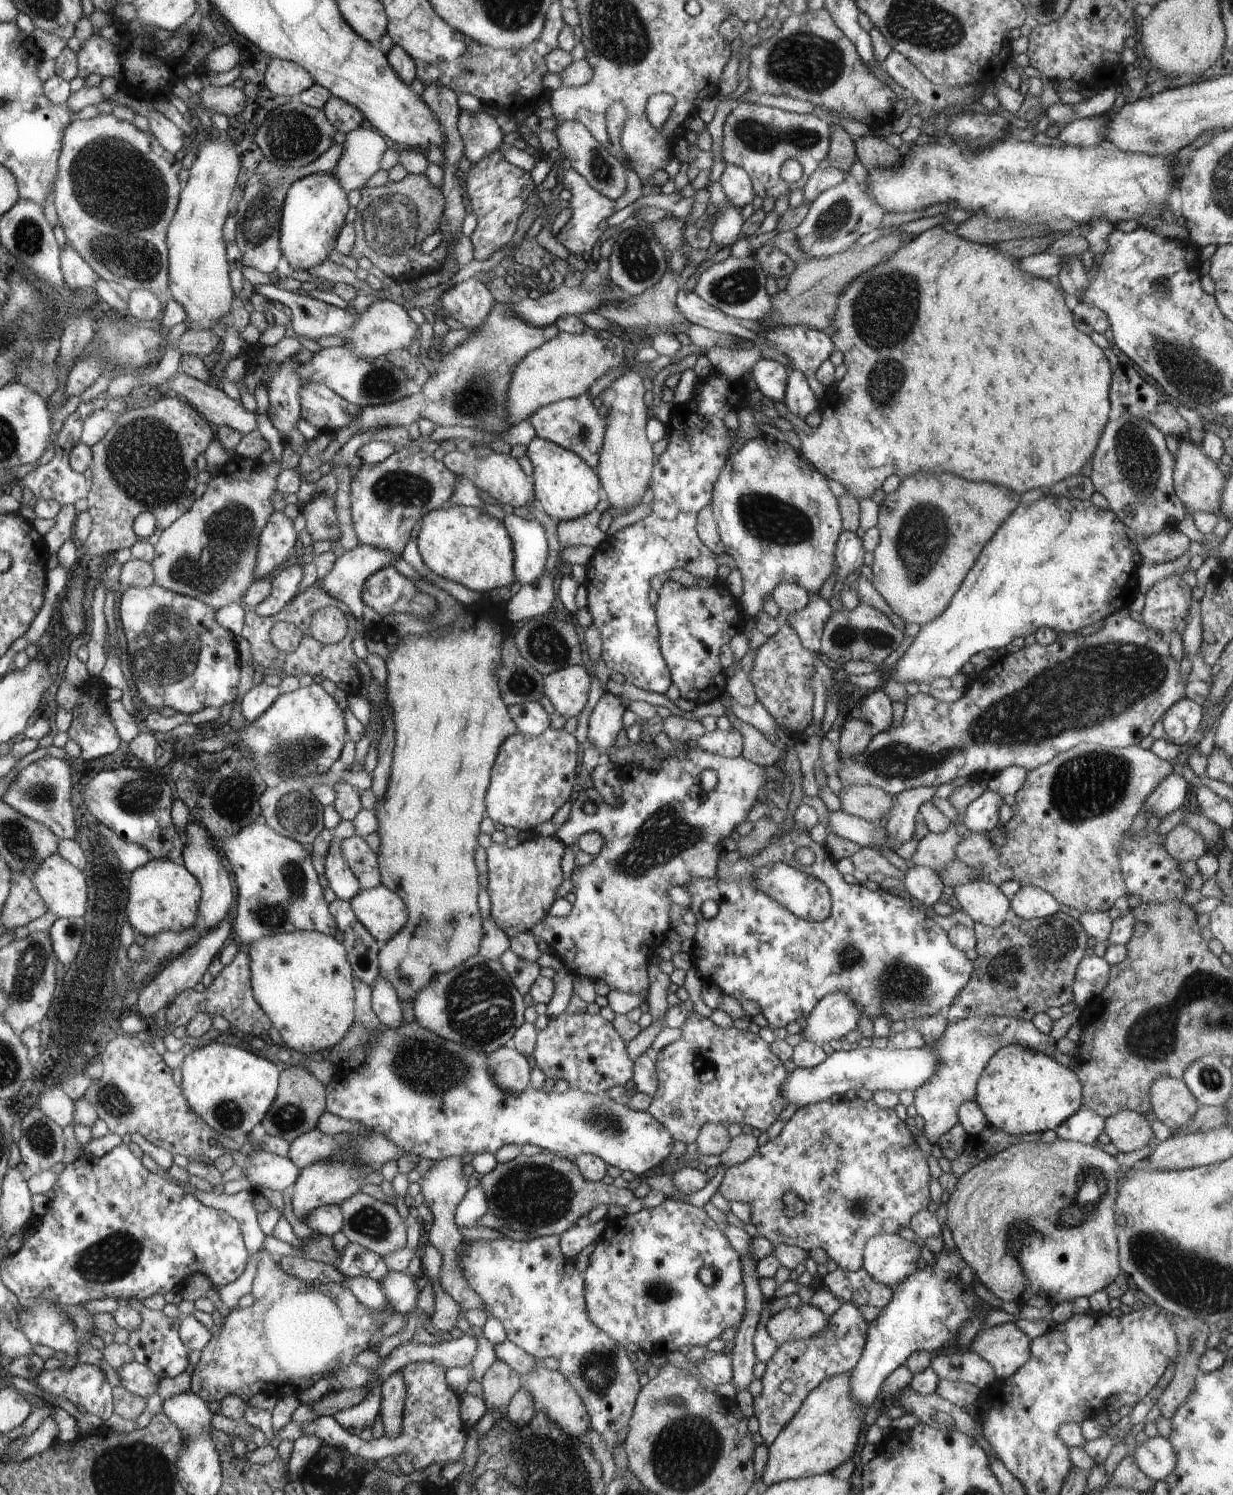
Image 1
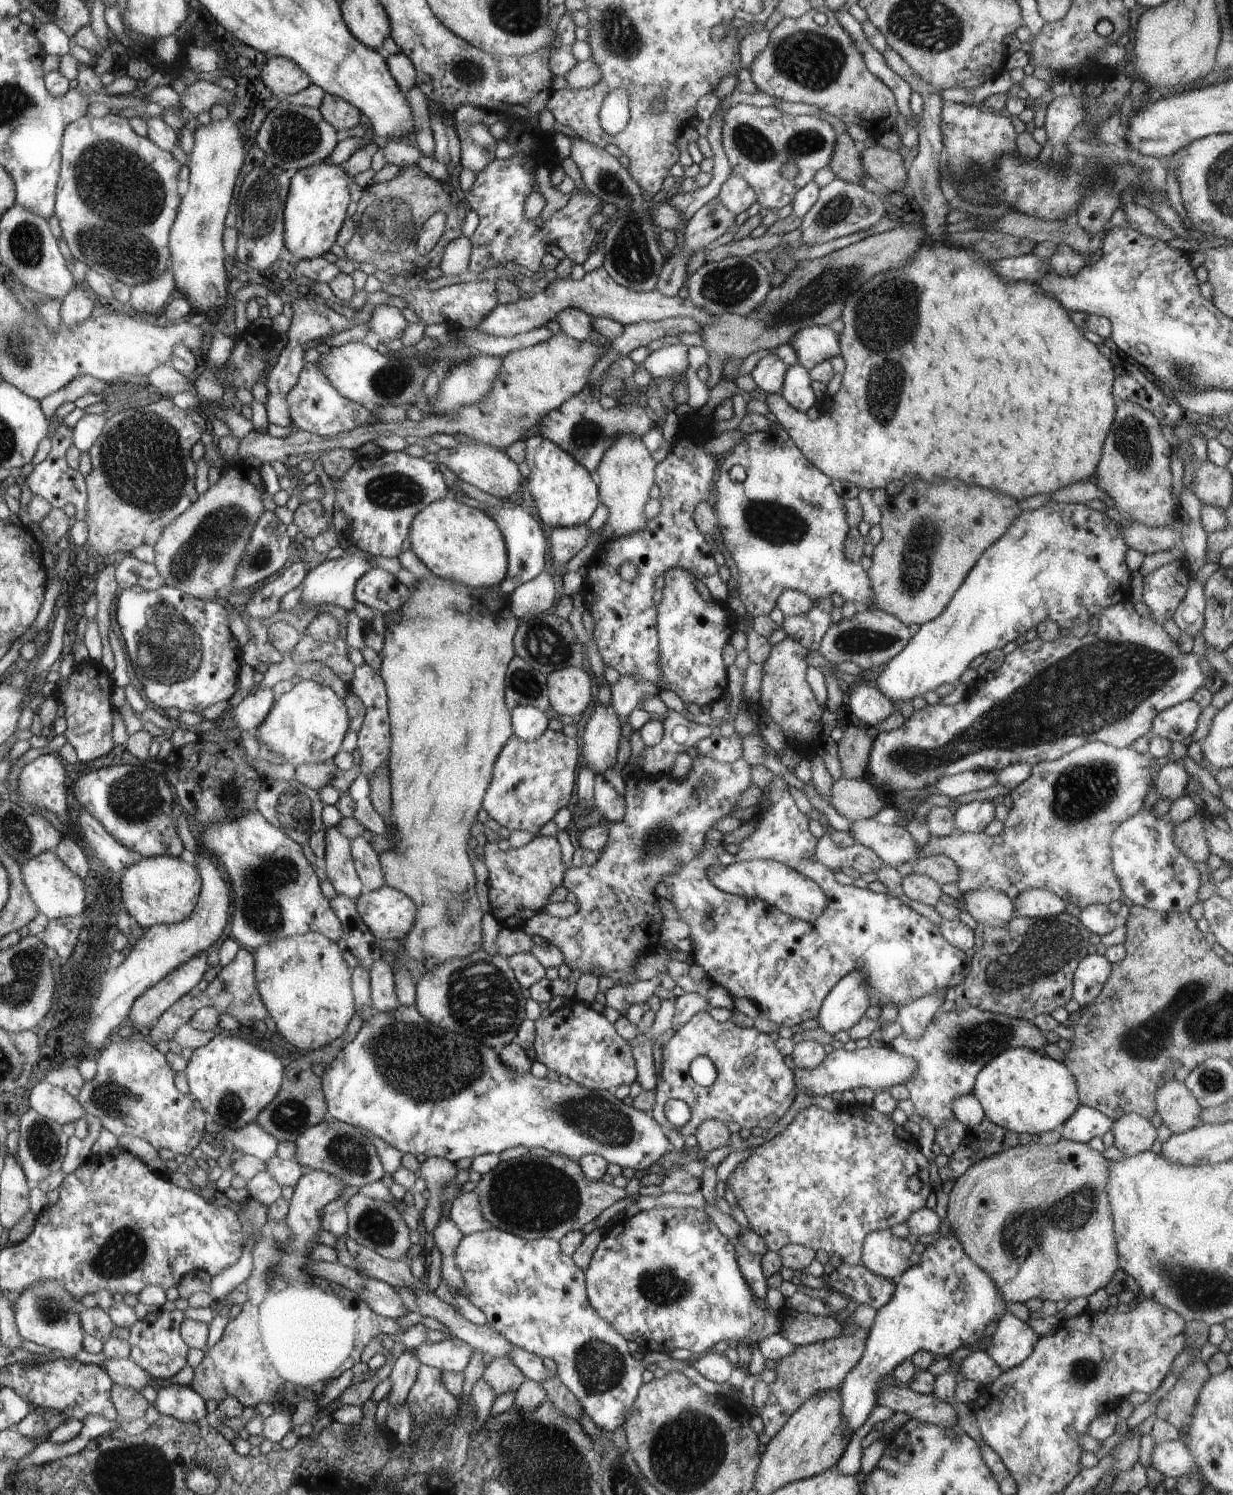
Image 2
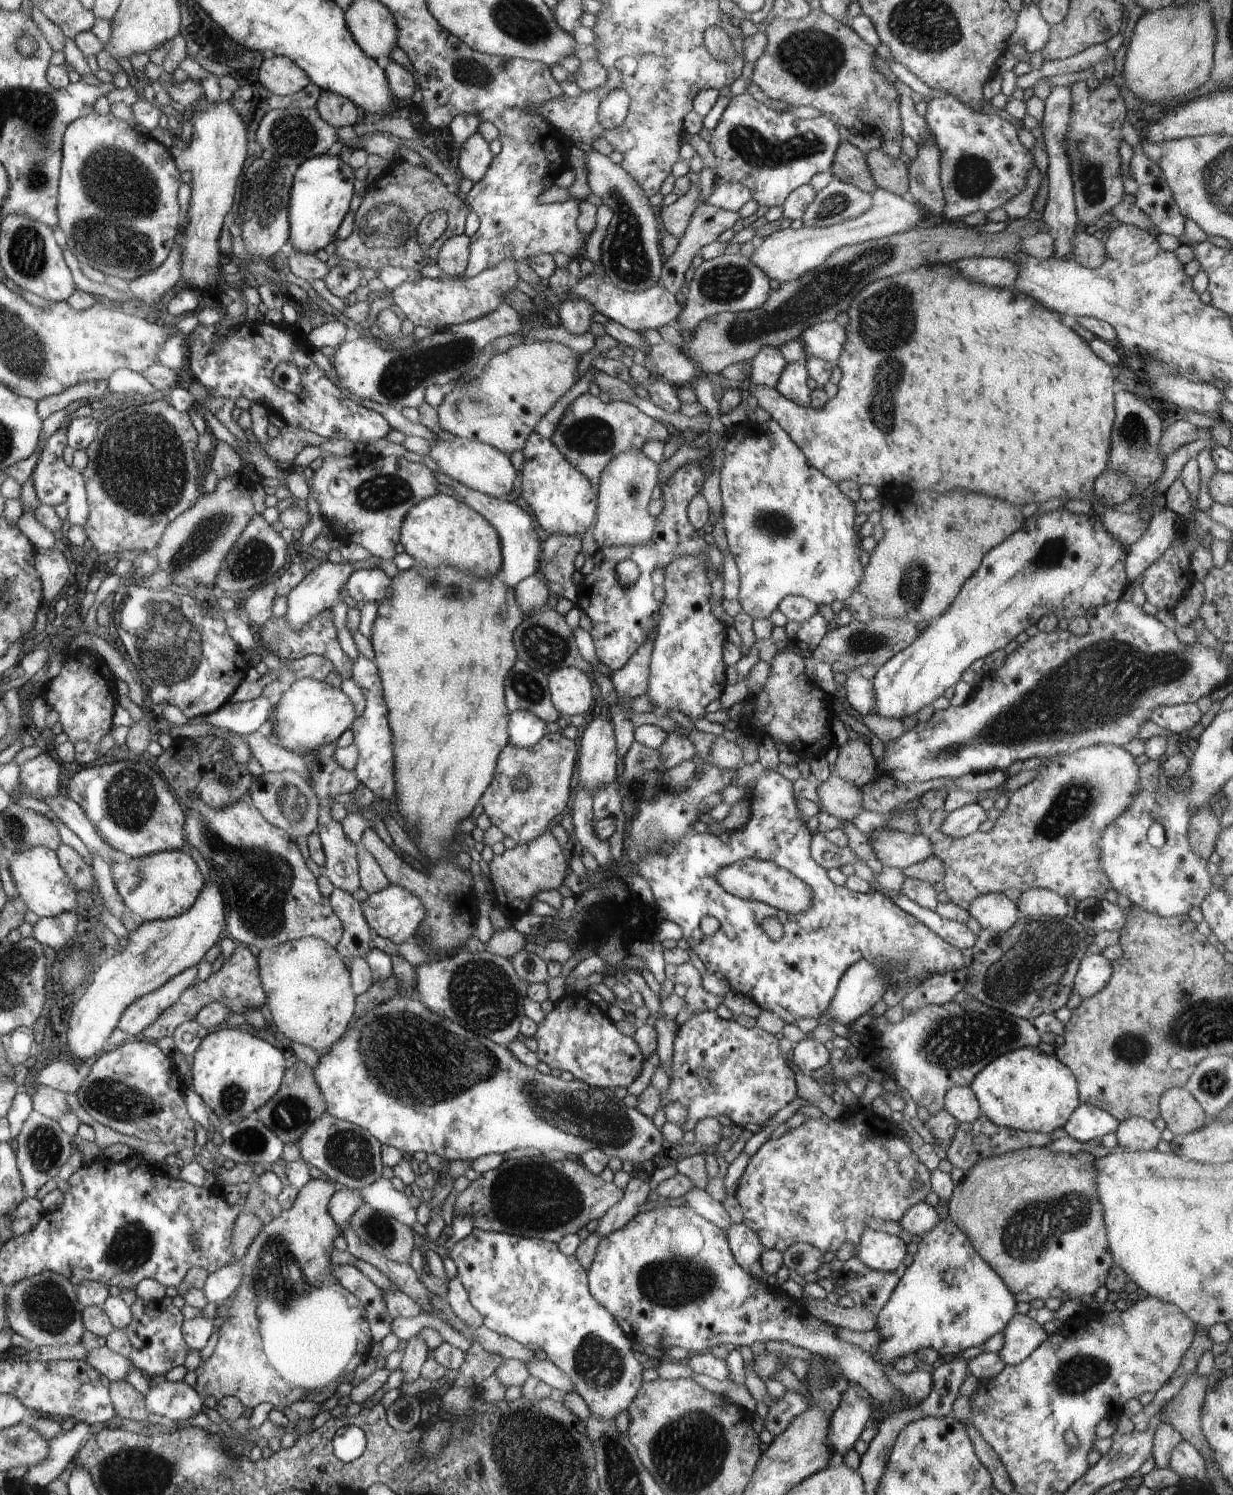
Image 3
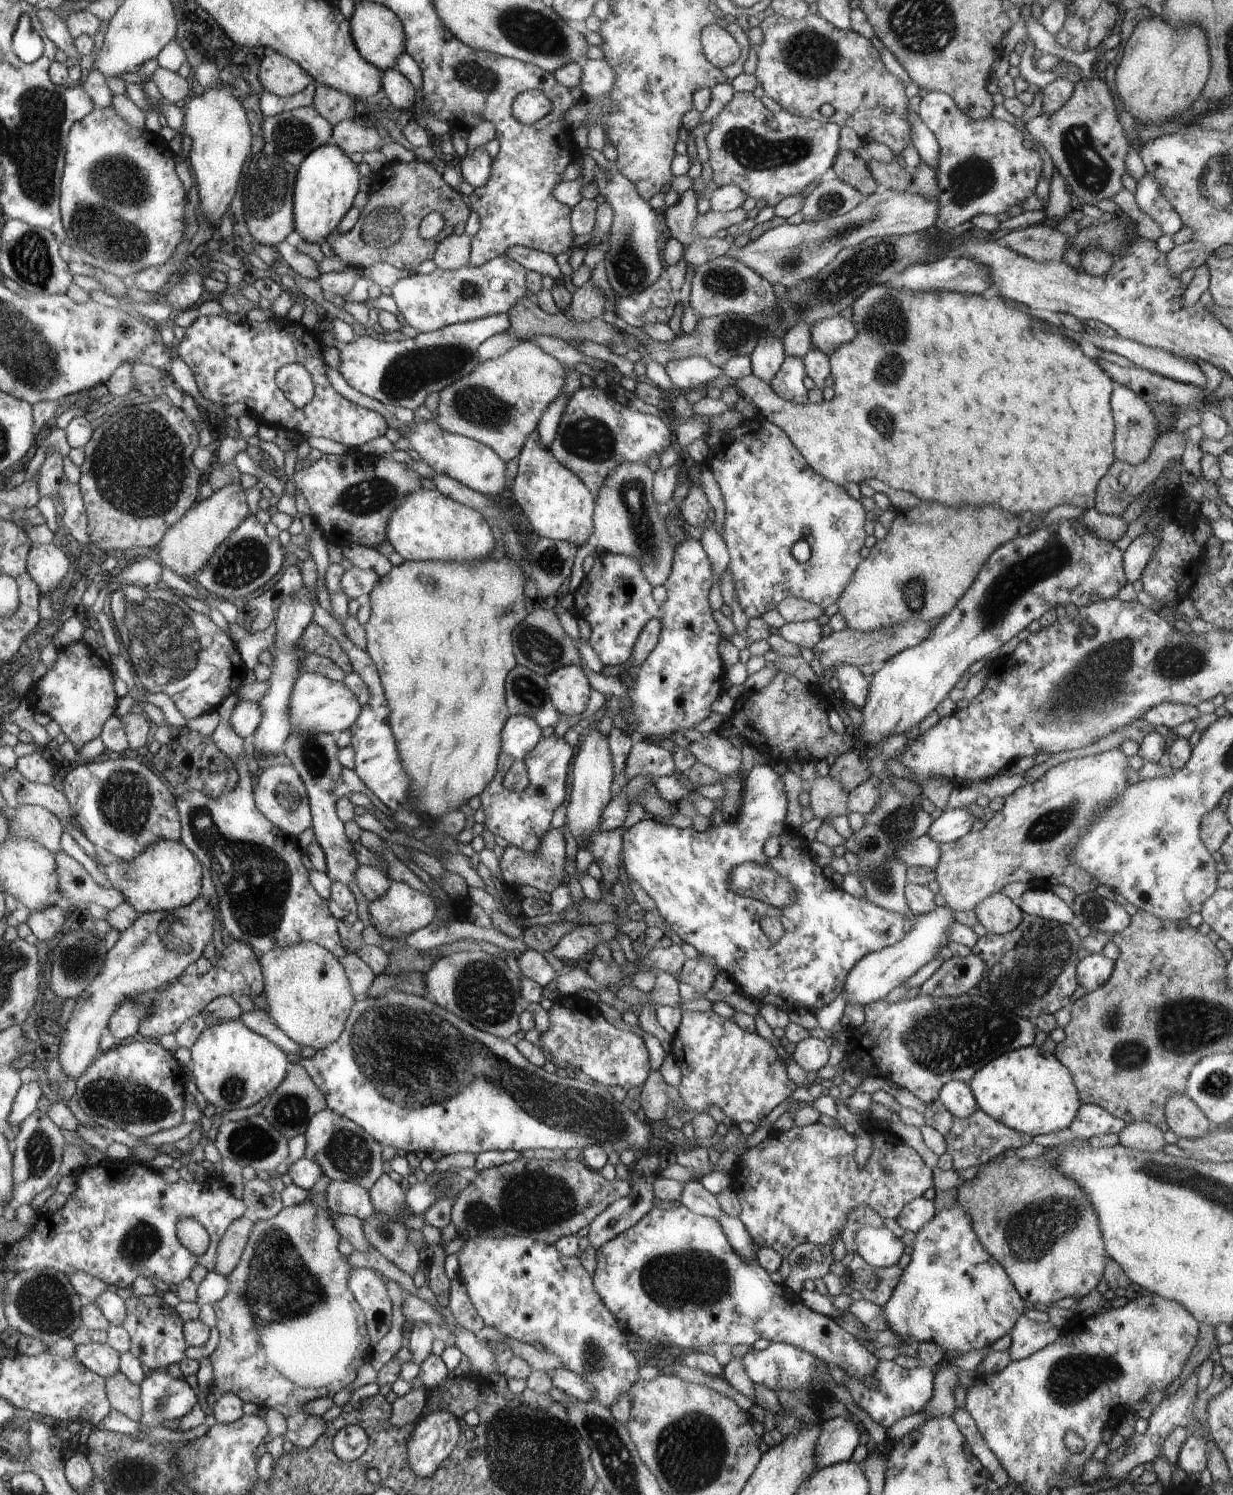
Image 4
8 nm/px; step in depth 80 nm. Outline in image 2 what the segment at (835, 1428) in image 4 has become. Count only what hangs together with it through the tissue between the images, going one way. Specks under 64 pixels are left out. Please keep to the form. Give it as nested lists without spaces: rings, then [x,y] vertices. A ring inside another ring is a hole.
[[[956,1234],[938,1237],[936,1243],[925,1246],[921,1262],[912,1265],[896,1280],[893,1297],[888,1304],[877,1310],[872,1326],[867,1330],[864,1352],[858,1364],[844,1377],[839,1388],[841,1411],[845,1418],[847,1433],[851,1436],[868,1420],[877,1401],[879,1383],[888,1381],[893,1370],[915,1352],[928,1351],[937,1357],[950,1356],[959,1346],[976,1346],[986,1333],[985,1329],[994,1318],[1000,1320],[1006,1314],[1006,1302],[997,1291],[997,1286],[987,1272],[972,1262]]]

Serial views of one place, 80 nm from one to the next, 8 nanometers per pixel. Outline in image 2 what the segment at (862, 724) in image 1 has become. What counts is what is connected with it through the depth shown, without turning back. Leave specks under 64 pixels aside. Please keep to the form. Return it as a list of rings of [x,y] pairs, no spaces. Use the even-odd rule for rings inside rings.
[[[847,724],[838,744],[841,770],[845,779],[863,779],[865,764],[873,745],[874,733],[870,729]]]

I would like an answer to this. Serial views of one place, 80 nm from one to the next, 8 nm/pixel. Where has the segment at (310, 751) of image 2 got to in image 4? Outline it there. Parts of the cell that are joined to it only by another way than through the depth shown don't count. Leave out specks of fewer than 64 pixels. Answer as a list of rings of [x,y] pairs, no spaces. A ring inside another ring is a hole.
[[[302,672],[296,680],[289,700],[289,721],[292,731],[310,734],[342,733],[360,716],[361,703],[342,681],[334,681],[316,673]]]

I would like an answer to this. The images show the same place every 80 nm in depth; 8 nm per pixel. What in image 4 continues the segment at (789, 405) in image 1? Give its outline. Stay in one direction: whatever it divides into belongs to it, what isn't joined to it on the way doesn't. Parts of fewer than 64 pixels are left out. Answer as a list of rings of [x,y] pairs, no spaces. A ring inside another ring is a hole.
[[[786,357],[780,370],[771,379],[770,386],[783,399],[797,405],[808,403],[808,389],[804,385],[807,372],[801,358]]]

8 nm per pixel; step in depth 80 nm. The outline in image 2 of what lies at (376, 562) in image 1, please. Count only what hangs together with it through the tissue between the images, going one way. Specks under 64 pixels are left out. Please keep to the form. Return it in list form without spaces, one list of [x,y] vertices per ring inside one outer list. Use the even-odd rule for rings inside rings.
[[[343,552],[337,559],[326,559],[319,562],[313,569],[307,571],[307,577],[303,580],[304,590],[302,590],[299,602],[307,607],[313,607],[325,604],[336,604],[345,608],[347,612],[354,611],[357,597],[355,594],[355,586],[358,580],[366,574],[371,568],[371,556],[367,552],[359,553]]]

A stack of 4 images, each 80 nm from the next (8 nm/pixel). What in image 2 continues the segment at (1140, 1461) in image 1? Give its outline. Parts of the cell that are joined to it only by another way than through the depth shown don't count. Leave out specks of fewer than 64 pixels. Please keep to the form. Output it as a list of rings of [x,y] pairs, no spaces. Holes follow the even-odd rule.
[[[1179,1440],[1154,1445],[1150,1454],[1150,1470],[1156,1470],[1162,1478],[1178,1478],[1190,1471],[1197,1471],[1191,1450]]]

